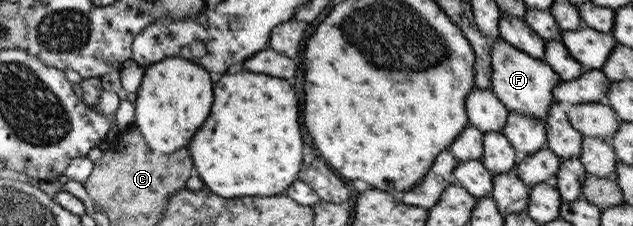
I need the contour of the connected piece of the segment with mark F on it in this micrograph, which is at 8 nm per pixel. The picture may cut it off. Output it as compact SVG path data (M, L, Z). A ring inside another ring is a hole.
M502 39L494 40L491 44L491 93L504 104L508 111L530 115L544 122L548 107L555 103L553 90L561 83L559 76L546 62L533 59Z

